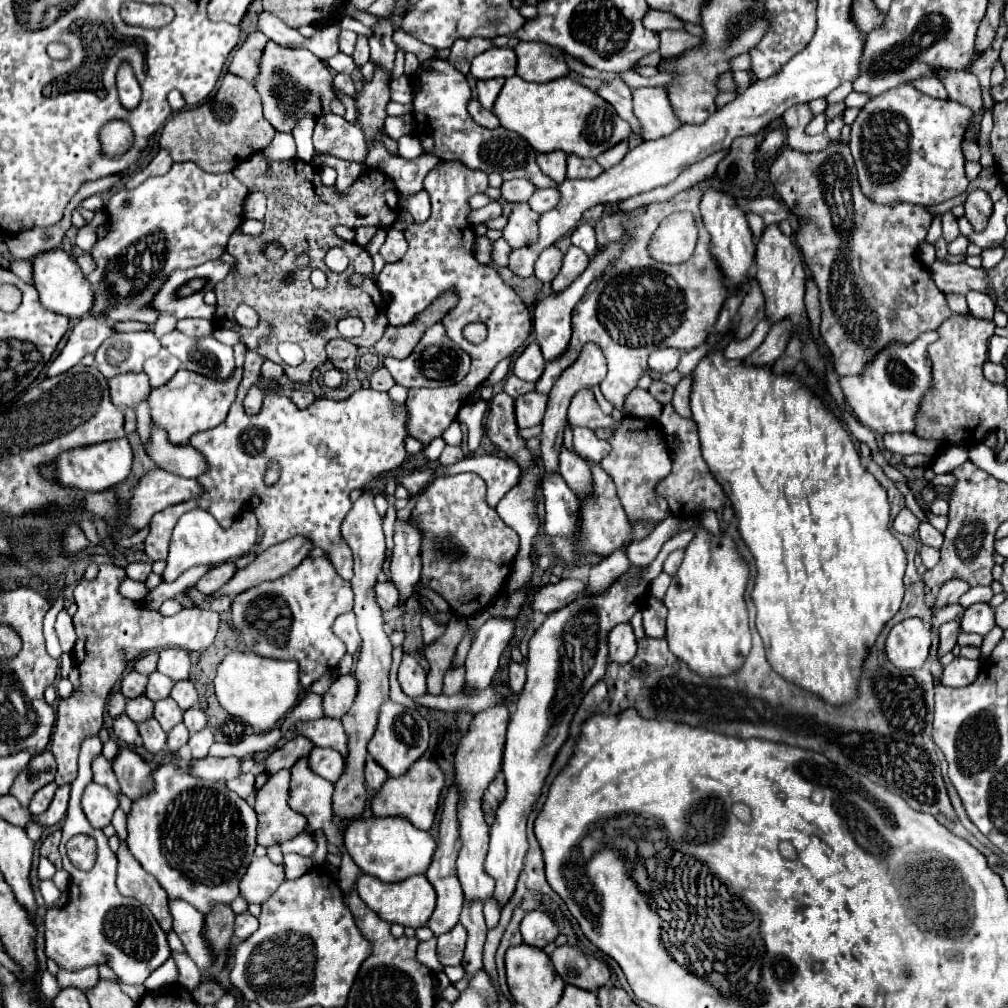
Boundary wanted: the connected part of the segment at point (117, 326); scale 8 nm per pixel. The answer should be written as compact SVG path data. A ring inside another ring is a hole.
M125 321L118 322L114 324L114 329L116 332L128 332L128 331L142 331L147 329L148 325L138 321Z

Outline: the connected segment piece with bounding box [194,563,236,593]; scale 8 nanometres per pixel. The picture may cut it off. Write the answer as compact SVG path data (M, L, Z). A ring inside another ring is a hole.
M234 563L216 565L216 567L212 567L208 573L204 573L204 575L194 583L194 587L196 587L200 593L212 593L212 591L220 589L220 587L234 575L234 571L236 571Z

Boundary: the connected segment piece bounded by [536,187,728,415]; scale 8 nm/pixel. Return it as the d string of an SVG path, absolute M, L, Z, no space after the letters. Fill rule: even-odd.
M690 187L678 195L674 195L670 201L666 203L652 203L648 205L648 211L638 217L638 219L628 219L626 213L612 213L612 215L602 215L602 219L596 223L596 239L598 239L598 247L600 243L608 243L608 239L616 239L616 235L620 235L620 231L624 231L624 227L640 227L640 235L636 235L636 243L632 243L632 247L628 247L628 251L624 251L624 255L620 255L620 259L616 263L612 263L612 267L608 267L606 275L602 275L600 279L596 279L596 283L592 283L592 287L588 287L588 291L584 293L584 297L576 303L574 311L572 311L572 337L570 337L570 343L568 343L568 349L554 361L546 363L546 369L542 373L542 377L538 379L536 383L536 391L538 393L550 393L554 381L560 377L560 373L572 365L576 361L576 355L580 353L580 347L584 347L584 343L592 341L596 345L602 347L606 359L608 359L608 375L604 377L604 381L600 383L600 389L602 389L602 395L614 405L614 407L620 407L622 413L626 415L624 411L624 397L636 387L636 381L646 375L646 369L648 369L648 355L660 347L674 347L674 349L694 349L702 343L706 343L708 339L708 331L710 327L716 323L718 319L718 313L722 309L722 303L724 299L728 297L728 289L726 289L726 283L724 283L724 275L716 263L716 259L712 257L710 253L710 235L702 223L702 217L700 217L700 199L702 199L702 191L700 187ZM676 211L692 211L694 213L694 219L696 219L696 225L698 225L698 245L696 245L696 251L692 253L692 257L684 263L678 263L678 265L666 265L666 263L660 263L656 259L650 257L648 253L648 243L654 235L654 231L658 229L660 221L664 217L668 217L670 213L676 213Z

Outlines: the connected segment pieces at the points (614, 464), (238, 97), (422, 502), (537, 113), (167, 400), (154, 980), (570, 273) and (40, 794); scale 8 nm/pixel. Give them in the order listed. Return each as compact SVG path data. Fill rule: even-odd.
M622 417L620 424L614 427L612 436L608 439L612 451L602 459L602 469L614 479L618 497L622 507L632 521L662 521L668 517L670 509L664 497L656 493L656 485L670 473L670 451L668 439L652 425L660 425L658 419L640 419L640 417Z
M226 73L214 97L198 107L178 111L166 121L160 133L160 149L166 149L174 161L194 161L204 171L224 173L234 171L242 161L264 149L274 133L274 127L262 115L254 85Z
M458 473L448 477L438 477L418 495L416 507L412 509L412 521L422 533L422 577L420 583L450 605L450 611L456 617L474 617L488 609L502 593L506 579L514 565L514 555L518 553L518 533L510 529L500 515L486 503L486 483L476 473Z
M518 75L508 77L492 111L502 127L522 135L540 153L560 149L568 155L576 153L594 159L610 147L626 141L632 133L630 123L620 119L610 103L570 77L548 83L528 83Z
M236 367L228 379L204 377L194 371L180 369L166 385L152 389L150 393L152 421L160 423L168 431L172 443L188 443L188 439L194 433L212 429L226 419L228 409L236 399L236 389L240 385L240 379L242 379L240 367Z
M169 958L162 966L152 972L144 983L146 991L152 991L163 985L175 982L179 976L177 966L175 965L173 958Z
M570 245L570 249L566 251L566 255L562 259L560 273L552 281L552 291L562 291L564 287L568 287L568 283L572 283L572 279L576 279L576 275L580 275L580 271L584 271L584 267L588 267L588 259L590 257L580 247Z
M48 783L48 785L44 785L42 789L38 789L38 791L34 793L34 797L30 799L30 805L28 805L28 809L30 809L34 815L40 815L40 813L44 813L44 811L48 809L50 801L52 801L52 795L54 795L56 787L58 787L56 783Z

